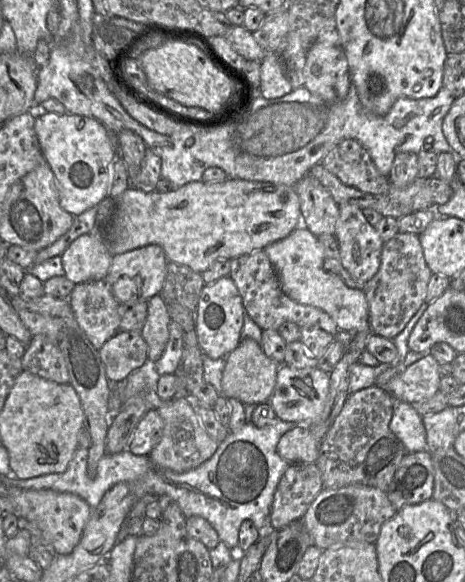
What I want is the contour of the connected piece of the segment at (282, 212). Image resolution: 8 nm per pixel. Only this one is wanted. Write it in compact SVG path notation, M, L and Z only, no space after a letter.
M227 178L219 183L194 181L167 193L144 192L129 186L116 199L113 218L106 217L103 220L99 235L112 256L156 244L162 247L168 261L187 266L201 274L219 258L230 260L264 250L268 245L287 237L301 224L300 201L294 187Z

